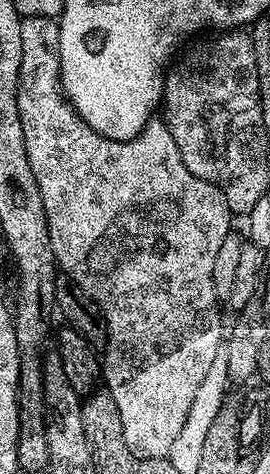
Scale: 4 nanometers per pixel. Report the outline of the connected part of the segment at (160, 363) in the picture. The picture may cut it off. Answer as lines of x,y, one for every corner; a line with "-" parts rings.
32,16
22,19
20,28
20,80
18,81
18,107
20,108
20,124
24,127
24,148
28,148
28,162
32,164
32,176
36,176
36,184
40,188
40,196
44,200
44,212
48,216
48,236
52,236
52,252
57,269
68,275
100,308
106,321
106,344
101,355
102,378
104,388
116,400
116,408
120,411
120,424
124,428
124,440
128,448
137,458
164,458
172,452
172,444
184,428
184,420
188,420
188,412
192,409
192,399
208,373
208,368
216,365
220,358
220,347
224,342
224,326
222,330
222,314
218,311
220,299
212,284
212,267
216,265
216,256
220,244
231,234
232,215
228,208
228,200
224,200
224,192
211,182
197,178
184,164
180,156
180,148
176,148
176,140
166,127
165,121
152,120
132,140
112,140
100,132
96,132
82,119
70,101
62,92
62,58
58,49
58,22
53,18

